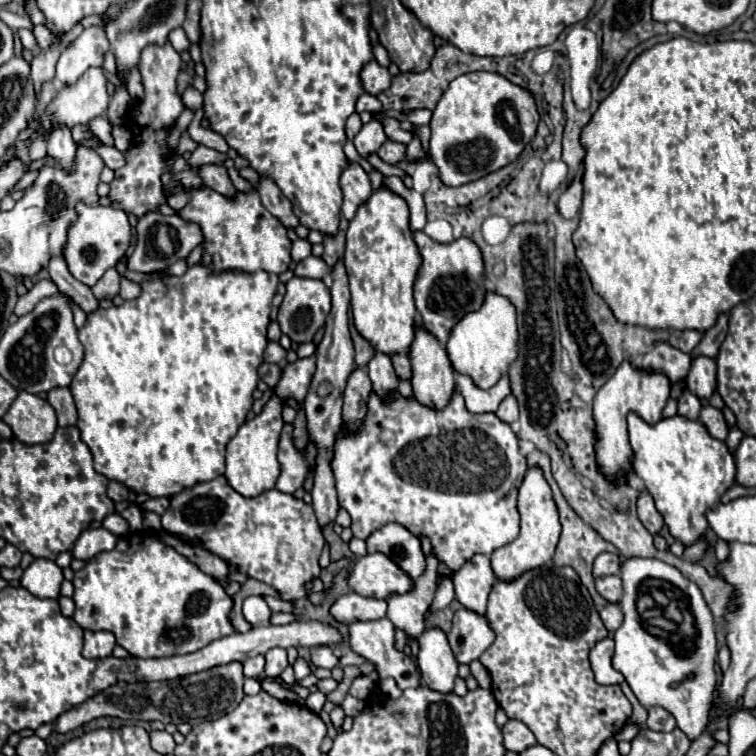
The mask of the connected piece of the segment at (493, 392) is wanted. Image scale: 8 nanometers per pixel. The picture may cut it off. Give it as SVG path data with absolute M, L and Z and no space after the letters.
M457 376L457 390L465 398L465 406L471 414L487 414L487 412L497 412L497 406L511 394L509 378L503 376L493 388L481 390L473 386L469 376Z

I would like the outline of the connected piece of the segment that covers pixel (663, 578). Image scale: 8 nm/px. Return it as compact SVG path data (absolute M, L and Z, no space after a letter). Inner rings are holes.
M627 558L621 564L621 580L625 594L619 606L625 614L625 620L615 632L613 666L625 676L631 690L645 708L665 708L677 720L677 728L681 728L687 738L695 740L707 726L713 690L717 684L717 642L713 614L699 586L687 580L677 568L657 558ZM641 594L649 594L655 604L663 608L663 616L665 610L673 610L673 622L677 624L675 632L655 632L643 626L637 612L637 598ZM689 674L695 674L695 678L689 678ZM671 684L679 684L679 688L671 688Z

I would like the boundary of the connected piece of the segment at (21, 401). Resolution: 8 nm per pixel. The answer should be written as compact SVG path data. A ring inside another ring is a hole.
M19 392L1 420L13 428L15 438L23 444L45 444L53 438L57 428L55 410L51 404L29 392Z

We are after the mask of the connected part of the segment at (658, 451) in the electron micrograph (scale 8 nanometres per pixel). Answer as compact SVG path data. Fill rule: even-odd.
M637 414L627 416L629 440L635 452L633 470L645 482L655 500L669 534L691 546L709 528L705 512L721 502L721 496L735 482L735 458L725 442L715 440L699 420L673 416L653 426L645 424Z

